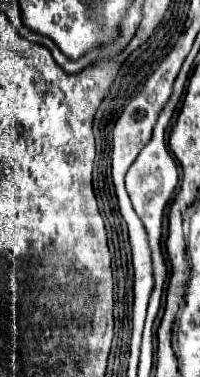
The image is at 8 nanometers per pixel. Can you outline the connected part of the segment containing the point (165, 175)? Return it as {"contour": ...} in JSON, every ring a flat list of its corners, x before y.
{"contour":[[174,85,170,103,166,103,166,107,160,111,158,115,158,123,154,125,154,135,150,137,150,143,146,143,146,147,140,151,140,155,136,157,136,161,132,163,132,167,126,173,126,191,130,195,132,207,136,211,136,215,142,219,146,233,148,233,148,243,150,243,150,251,152,251,152,259,154,259,154,289,150,297,162,297,164,285,166,285,166,263,164,263,164,255,160,249,160,229,162,229,162,215,164,215,164,207,168,205,168,201,172,199,172,193,178,185,178,169,176,163,166,147,164,141,164,133,170,125,170,117,178,105,178,101,182,99,184,93,184,85]]}

